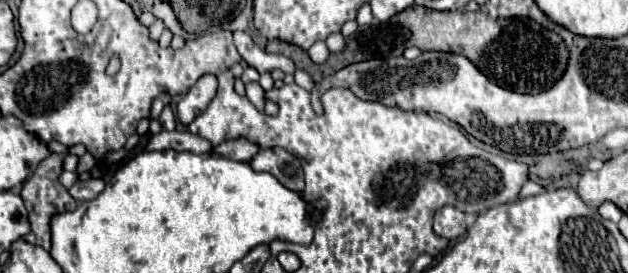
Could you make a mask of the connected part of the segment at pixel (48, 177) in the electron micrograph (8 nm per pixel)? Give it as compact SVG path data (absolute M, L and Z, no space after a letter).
M51 154L49 158L45 158L35 174L25 182L21 196L25 200L25 206L29 210L29 222L31 222L31 234L25 236L27 242L31 244L41 244L45 250L51 248L51 218L55 214L63 214L67 210L75 210L77 202L75 198L71 198L71 194L59 184L59 174L63 170L63 154Z

